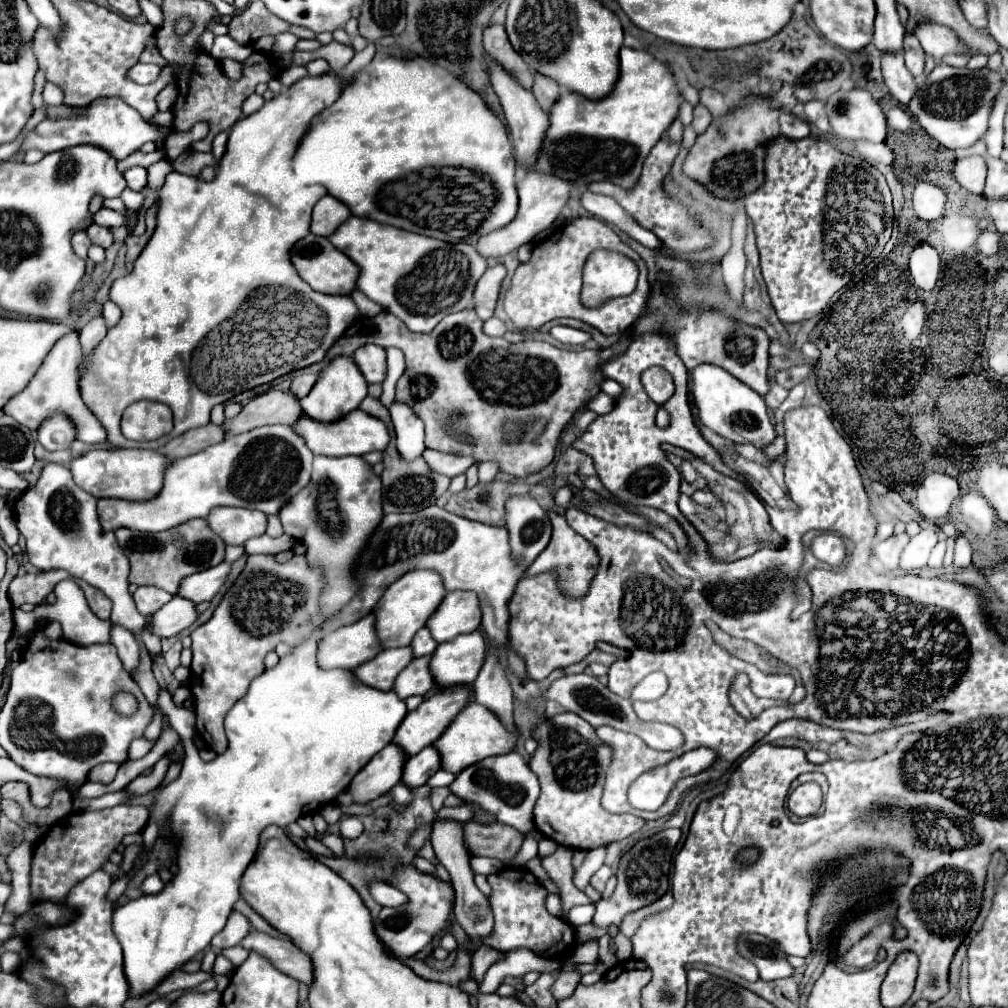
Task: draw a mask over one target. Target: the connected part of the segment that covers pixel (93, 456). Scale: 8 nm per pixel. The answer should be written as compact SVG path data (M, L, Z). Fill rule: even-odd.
M93 449L71 463L73 481L97 499L113 497L125 501L149 501L163 489L163 473L171 465L161 451L147 449Z

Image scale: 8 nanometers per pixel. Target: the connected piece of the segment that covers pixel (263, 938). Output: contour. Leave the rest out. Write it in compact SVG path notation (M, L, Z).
M253 931L241 941L241 947L269 957L269 961L275 967L279 967L285 975L303 981L305 985L313 983L313 961L307 953L297 949L293 943L269 937L267 933Z

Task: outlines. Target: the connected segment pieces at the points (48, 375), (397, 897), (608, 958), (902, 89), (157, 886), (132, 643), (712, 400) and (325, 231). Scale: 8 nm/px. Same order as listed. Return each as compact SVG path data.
M71 331L67 333L53 349L51 353L47 355L47 359L43 361L41 369L37 371L37 375L31 379L31 383L21 391L17 393L15 397L9 399L9 403L3 407L3 411L11 417L15 417L15 421L19 421L21 425L27 425L29 429L37 431L39 425L61 413L65 415L73 425L75 425L75 431L77 431L77 439L83 441L83 443L105 443L105 429L103 425L97 421L97 417L85 407L81 395L79 395L79 363L81 363L81 345L79 345L79 339L77 339L77 333Z
M373 881L369 889L371 889L373 899L383 907L399 907L409 901L403 893L399 893L399 889L395 889L393 885L381 883L381 881Z
M609 932L598 939L598 961L604 963L609 968L613 967L617 962L617 958L610 948L611 941L612 937L610 936Z
M881 53L881 71L889 93L899 103L907 105L907 101L911 101L917 89L917 83L903 63L903 53Z
M153 873L153 875L149 875L149 877L145 877L145 881L141 883L141 893L143 895L153 895L153 893L159 893L159 891L163 891L163 887L165 887L165 883L161 881L161 877L157 875L157 873Z
M113 625L111 643L117 647L117 653L123 661L123 667L127 669L127 673L131 677L135 677L139 661L141 661L141 651L139 651L139 645L137 645L135 637L127 629L123 629L121 625Z
M703 363L697 365L695 371L691 371L691 381L693 381L691 391L695 407L699 411L699 419L709 429L713 429L715 433L733 443L771 443L775 439L775 429L769 421L763 397L743 381L733 377L729 371L711 363Z
M325 195L313 209L311 233L329 237L349 217L351 217L351 209L345 203L341 203L339 199L335 199L331 195Z

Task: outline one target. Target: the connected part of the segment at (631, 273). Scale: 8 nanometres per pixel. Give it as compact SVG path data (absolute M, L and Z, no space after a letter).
M595 251L585 263L581 301L595 309L609 299L633 293L637 285L637 265L621 253Z

